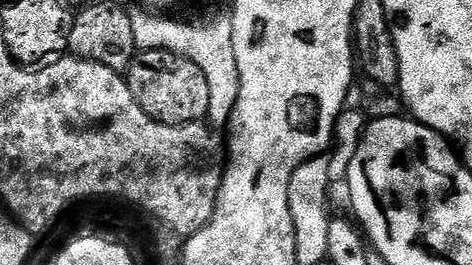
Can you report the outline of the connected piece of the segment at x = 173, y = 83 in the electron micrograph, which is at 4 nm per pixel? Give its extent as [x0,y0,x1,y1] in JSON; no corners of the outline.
[125,49,210,125]

